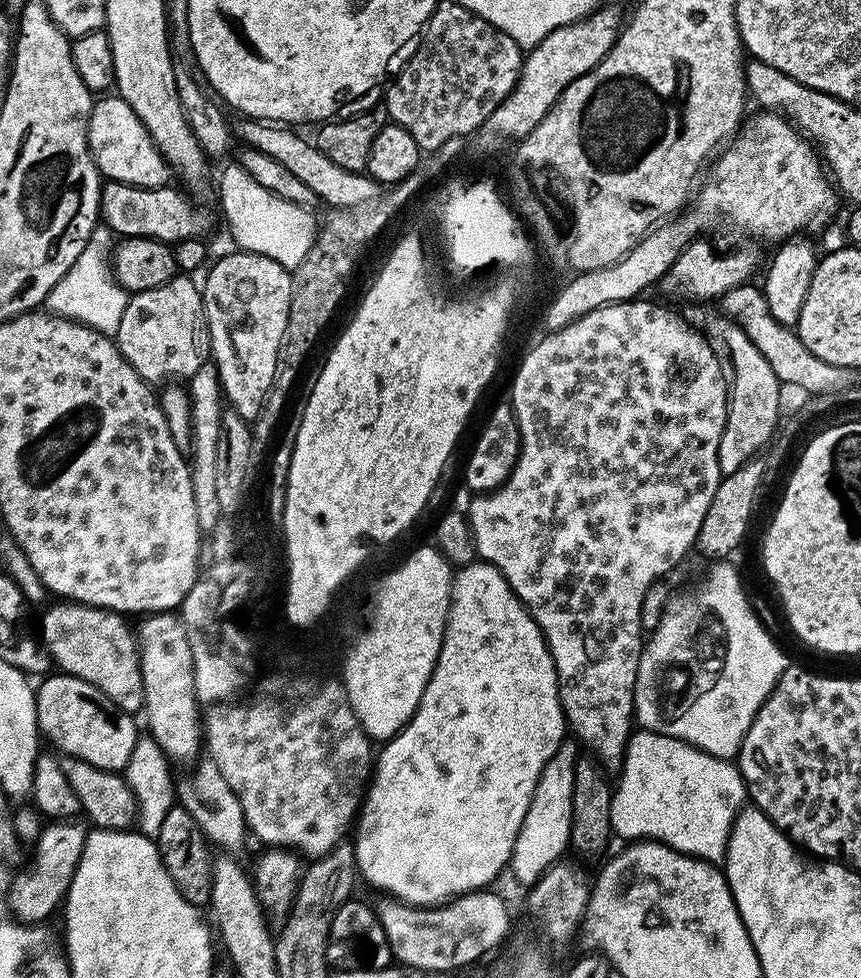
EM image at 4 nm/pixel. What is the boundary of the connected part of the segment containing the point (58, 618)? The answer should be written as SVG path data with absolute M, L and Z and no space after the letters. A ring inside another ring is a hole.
M56 602L44 616L43 643L49 657L61 673L76 676L92 684L113 704L120 706L124 696L137 691L140 684L140 649L135 635L128 633L123 615L109 612L107 608L89 608L75 602Z

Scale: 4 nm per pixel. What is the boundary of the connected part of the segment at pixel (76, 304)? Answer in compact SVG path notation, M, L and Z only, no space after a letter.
M85 250L70 266L68 273L53 283L48 291L46 308L55 315L67 316L69 320L89 325L97 332L114 334L122 322L130 296L116 280L106 256L92 251Z

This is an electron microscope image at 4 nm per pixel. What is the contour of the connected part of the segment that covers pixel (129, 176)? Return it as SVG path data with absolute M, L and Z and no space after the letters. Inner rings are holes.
M111 95L93 103L88 118L88 147L92 149L101 177L118 184L133 184L135 188L165 187L169 183L170 165L156 148L151 132L142 126L138 114L130 110L125 100Z

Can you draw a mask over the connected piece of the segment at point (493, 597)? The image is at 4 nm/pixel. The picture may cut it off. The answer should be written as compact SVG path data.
M473 562L459 569L458 575L454 580L454 595L450 600L450 615L446 621L446 633L444 636L444 642L440 647L440 654L436 659L436 668L432 671L430 679L428 679L428 685L422 694L418 710L412 716L412 721L381 747L384 749L380 752L380 761L376 764L376 772L374 768L374 771L371 773L370 783L367 785L366 795L362 800L362 811L358 816L358 827L355 829L355 832L357 831L356 838L354 837L356 866L359 875L363 877L363 879L365 876L374 887L381 888L381 890L384 891L381 893L387 894L389 897L397 900L403 900L405 904L414 904L417 906L439 906L441 904L447 904L450 898L462 896L466 892L479 892L487 889L489 885L491 885L488 883L490 883L491 880L503 870L503 868L505 871L505 869L509 867L510 861L514 856L512 851L517 851L518 848L520 832L524 829L524 819L528 813L528 807L532 801L533 792L537 788L538 778L544 772L544 768L548 765L550 758L556 756L557 750L559 750L559 748L565 743L564 732L566 736L566 721L564 719L564 711L562 710L562 702L560 701L560 680L556 676L556 663L552 660L552 651L548 649L548 642L545 640L544 634L540 630L540 625L536 623L531 611L529 611L529 609L522 603L512 585L503 578L495 579L496 580L491 580L490 577L484 576L484 568L480 565L480 562Z

